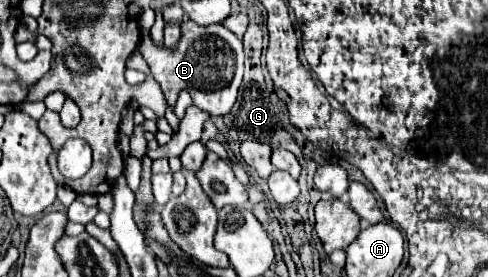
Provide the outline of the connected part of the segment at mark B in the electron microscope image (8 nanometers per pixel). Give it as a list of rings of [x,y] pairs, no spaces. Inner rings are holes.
[[[183,21],[181,37],[175,47],[155,45],[151,33],[145,33],[139,51],[147,61],[151,75],[161,85],[169,107],[173,107],[173,91],[187,91],[193,97],[193,103],[211,115],[223,117],[231,111],[243,81],[243,43],[223,25],[201,27],[193,21]]]

